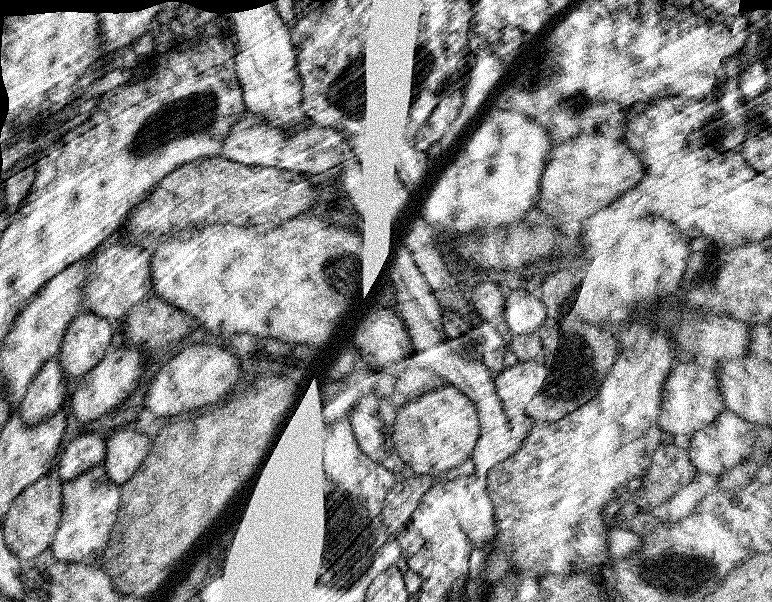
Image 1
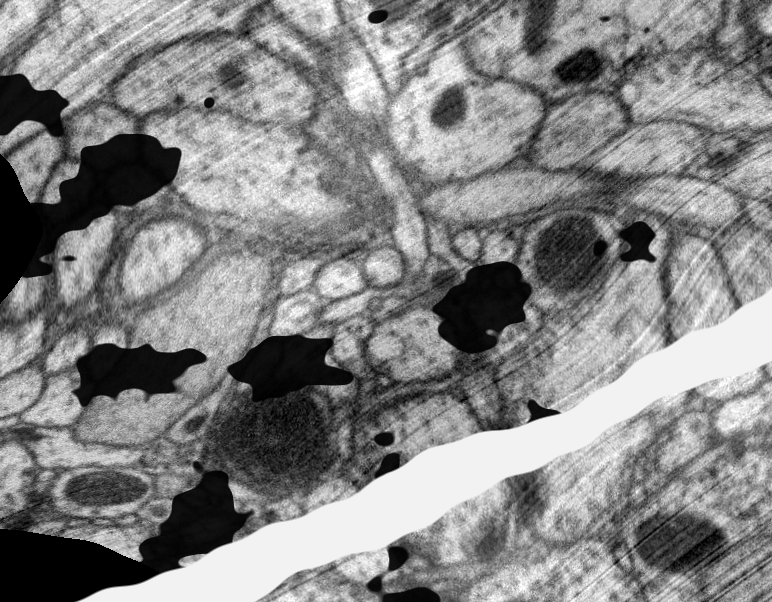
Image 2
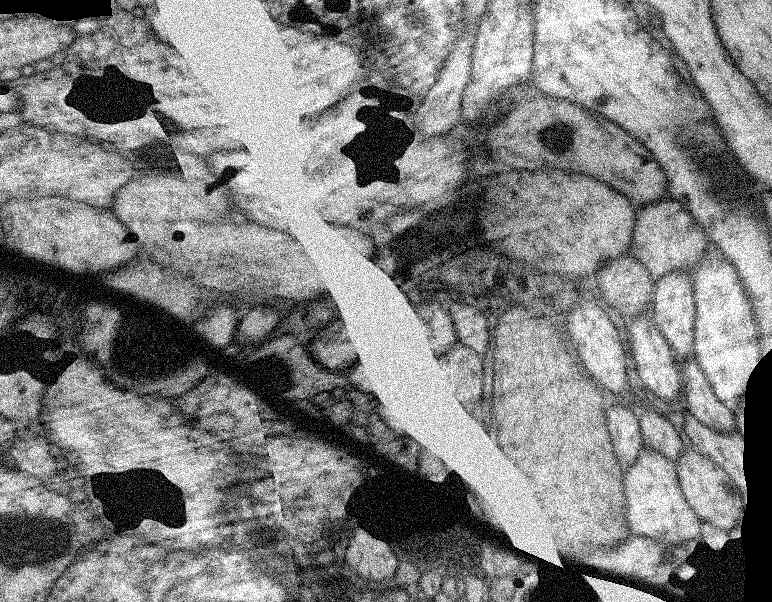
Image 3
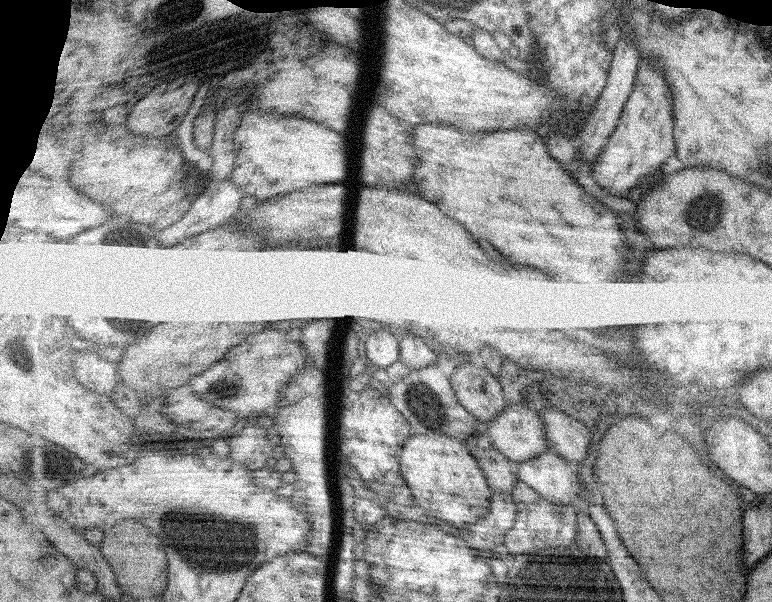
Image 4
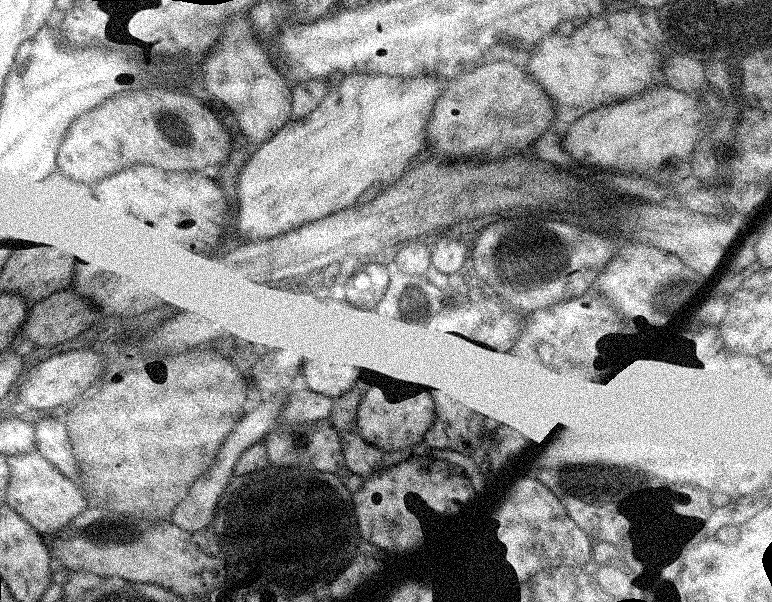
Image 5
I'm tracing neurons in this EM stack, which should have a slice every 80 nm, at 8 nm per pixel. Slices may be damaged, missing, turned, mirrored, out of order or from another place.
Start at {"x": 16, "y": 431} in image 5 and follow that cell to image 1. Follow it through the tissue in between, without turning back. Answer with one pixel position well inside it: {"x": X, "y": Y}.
{"x": 85, "y": 451}

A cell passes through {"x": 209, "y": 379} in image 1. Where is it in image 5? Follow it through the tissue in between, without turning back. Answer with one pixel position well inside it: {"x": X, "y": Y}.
{"x": 57, "y": 378}

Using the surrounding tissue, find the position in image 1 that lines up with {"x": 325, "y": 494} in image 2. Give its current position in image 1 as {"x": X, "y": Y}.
{"x": 381, "y": 583}

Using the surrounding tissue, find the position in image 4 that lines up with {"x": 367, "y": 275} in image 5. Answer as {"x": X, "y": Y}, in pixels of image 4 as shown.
{"x": 472, "y": 377}

